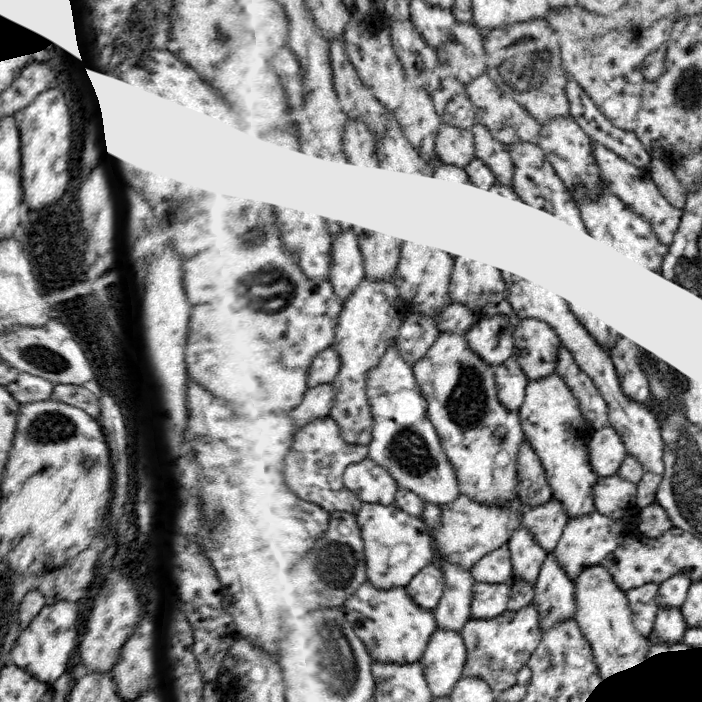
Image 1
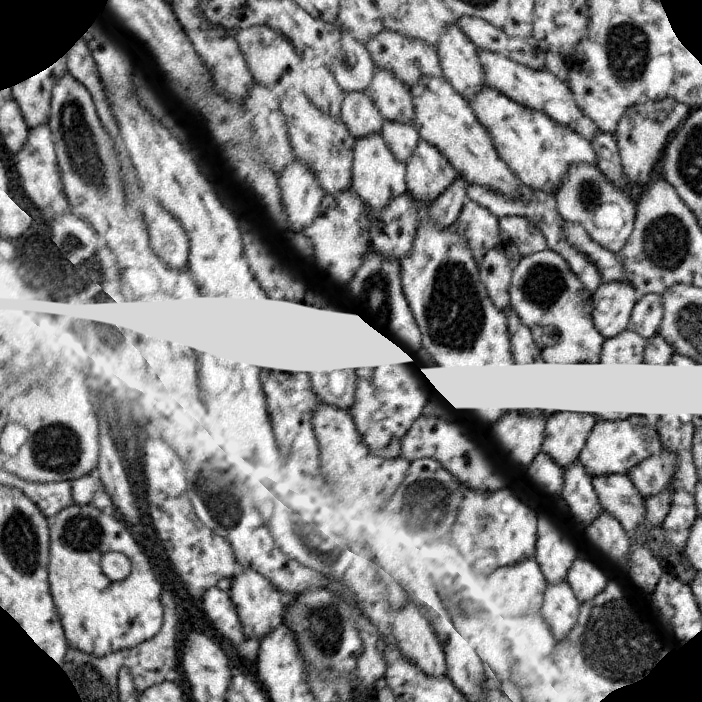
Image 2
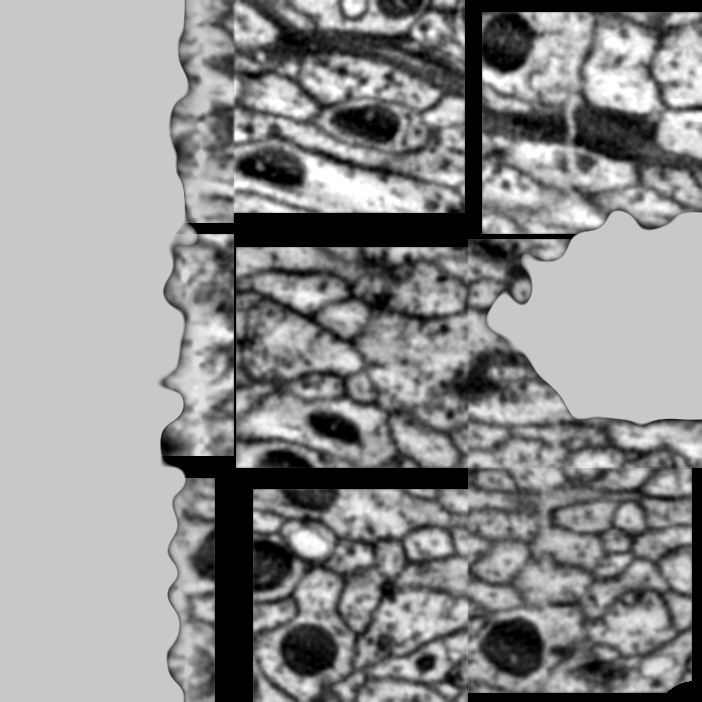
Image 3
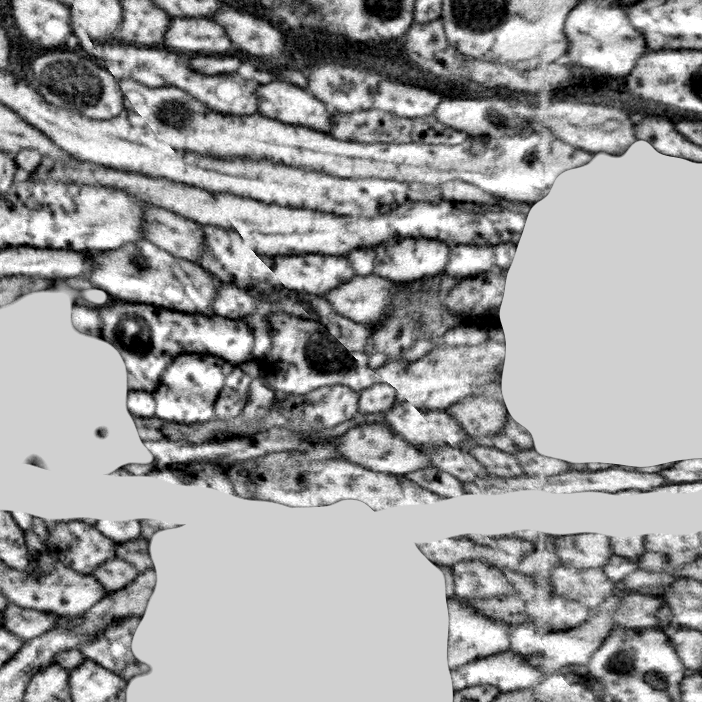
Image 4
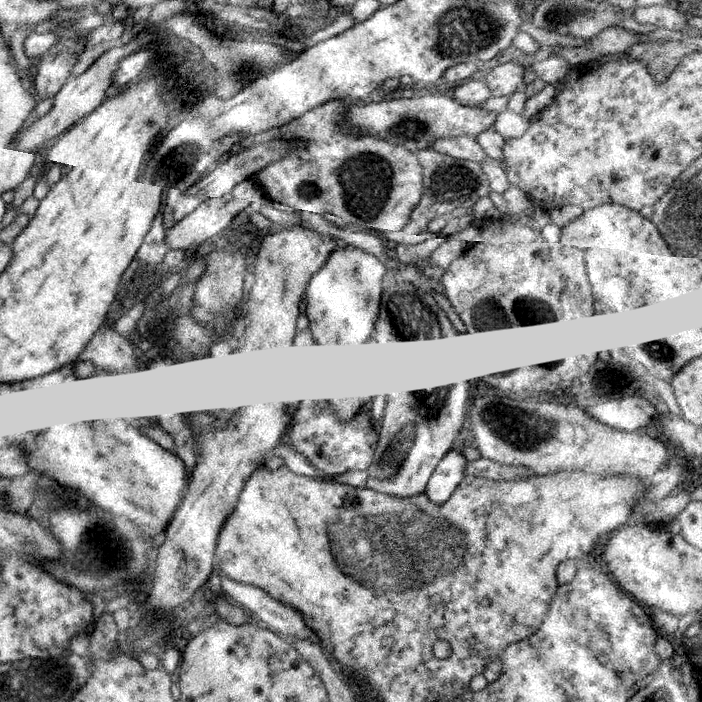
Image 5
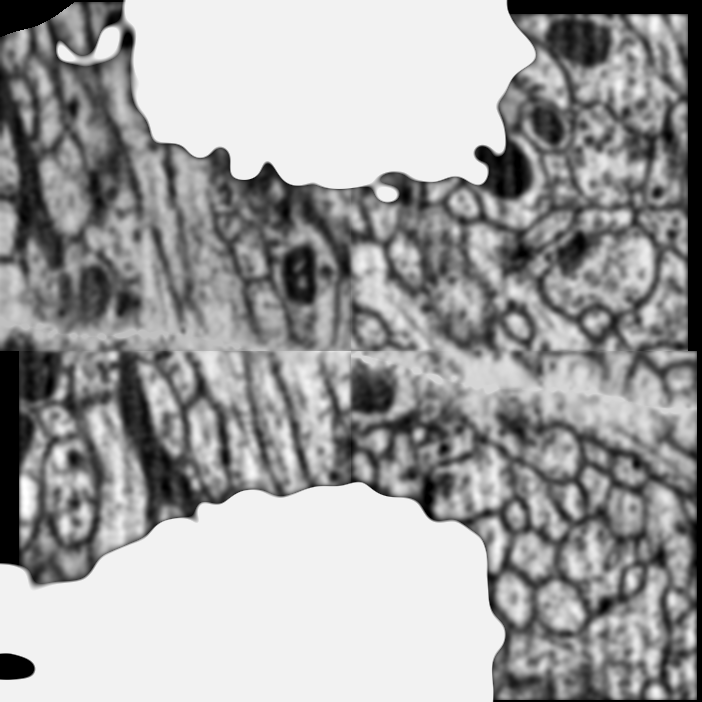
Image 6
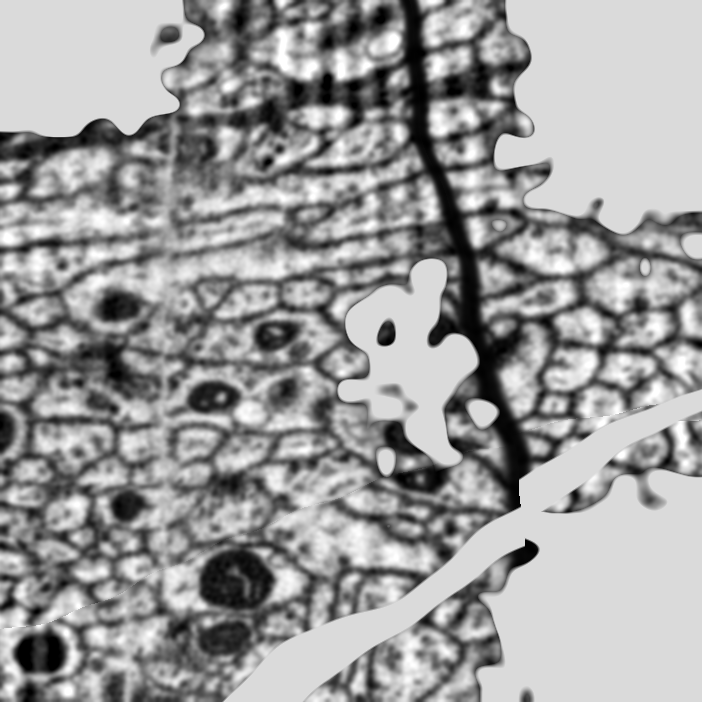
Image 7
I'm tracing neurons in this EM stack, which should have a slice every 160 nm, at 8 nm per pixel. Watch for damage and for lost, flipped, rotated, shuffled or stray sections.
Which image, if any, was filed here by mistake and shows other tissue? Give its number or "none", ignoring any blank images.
5

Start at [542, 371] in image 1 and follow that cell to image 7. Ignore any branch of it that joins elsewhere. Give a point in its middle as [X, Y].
[410, 661]

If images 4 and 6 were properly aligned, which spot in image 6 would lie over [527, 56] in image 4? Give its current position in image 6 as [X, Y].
[26, 311]

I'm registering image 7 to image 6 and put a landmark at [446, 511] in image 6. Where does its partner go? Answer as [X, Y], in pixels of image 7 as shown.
[524, 344]

